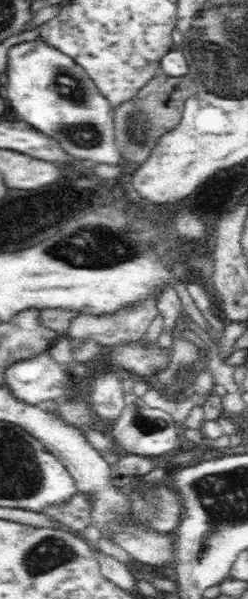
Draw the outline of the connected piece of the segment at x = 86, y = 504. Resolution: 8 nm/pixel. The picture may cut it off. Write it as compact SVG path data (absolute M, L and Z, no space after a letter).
M77 491L65 503L47 506L39 512L50 517L55 523L83 532L85 527L92 523L91 511L93 511L91 498Z

